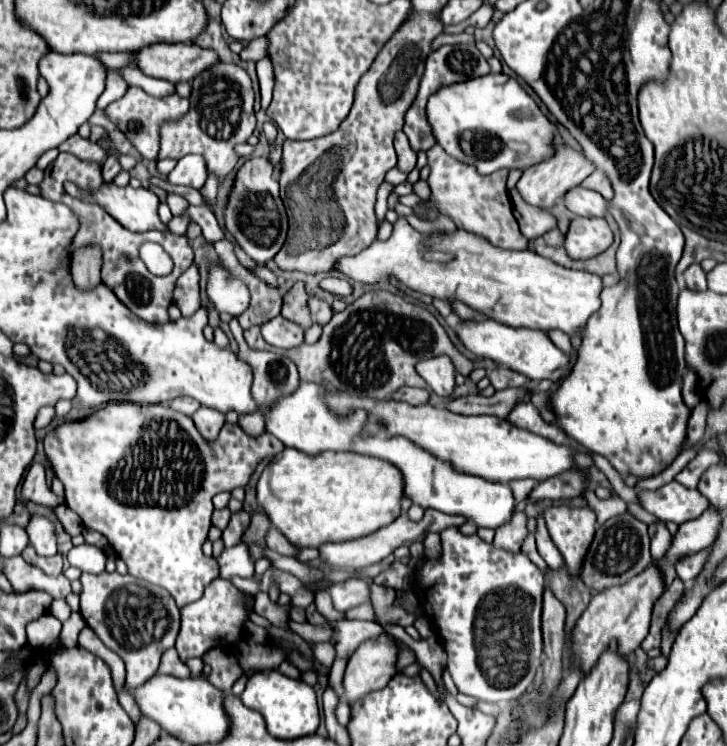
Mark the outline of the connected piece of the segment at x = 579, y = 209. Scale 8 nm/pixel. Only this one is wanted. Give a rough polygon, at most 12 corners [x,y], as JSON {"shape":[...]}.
{"shape":[[584,186],[568,190],[564,204],[576,216],[608,214],[606,200]]}

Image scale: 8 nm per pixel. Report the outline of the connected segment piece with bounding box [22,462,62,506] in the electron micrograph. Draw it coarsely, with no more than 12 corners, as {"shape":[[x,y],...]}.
{"shape":[[34,462],[22,484],[26,502],[58,506],[62,498],[46,486],[44,466]]}

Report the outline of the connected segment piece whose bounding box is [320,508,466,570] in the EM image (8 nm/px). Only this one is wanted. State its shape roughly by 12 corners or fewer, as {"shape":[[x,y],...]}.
{"shape":[[428,508],[420,522],[402,514],[364,538],[324,544],[320,558],[356,570],[378,564],[430,530],[462,526],[460,514]]}

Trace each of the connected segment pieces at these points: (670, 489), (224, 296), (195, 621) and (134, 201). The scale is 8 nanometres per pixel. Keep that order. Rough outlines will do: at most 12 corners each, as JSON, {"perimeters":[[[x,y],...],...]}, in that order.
{"perimeters":[[[676,480],[638,492],[644,510],[664,522],[684,524],[708,508],[698,490]],[[210,264],[208,298],[218,312],[240,316],[248,288]],[[216,578],[182,608],[180,660],[238,646],[254,598]],[[102,184],[66,192],[98,204],[130,232],[167,232],[158,196],[146,188]]]}

